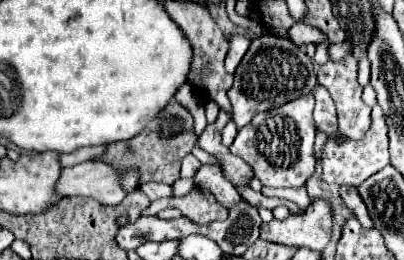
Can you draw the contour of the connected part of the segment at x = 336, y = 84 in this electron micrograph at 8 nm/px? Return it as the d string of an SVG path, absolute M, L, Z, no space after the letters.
M347 57L345 61L335 61L319 69L319 83L329 91L337 105L339 117L339 131L345 133L349 139L363 139L371 127L371 107L361 101L361 85L357 83L357 59Z

